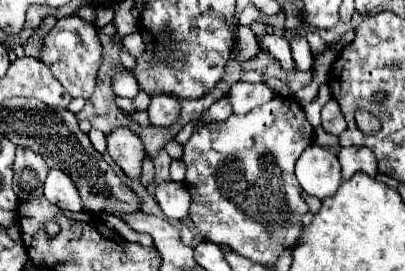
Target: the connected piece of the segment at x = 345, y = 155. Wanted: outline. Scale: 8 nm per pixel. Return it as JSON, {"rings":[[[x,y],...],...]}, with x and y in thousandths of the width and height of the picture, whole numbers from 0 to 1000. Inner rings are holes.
{"rings":[[[844,542],[835,565],[840,609],[844,609],[844,653],[859,668],[879,638],[904,638],[923,653],[933,638],[928,624],[928,579],[904,542]]]}

